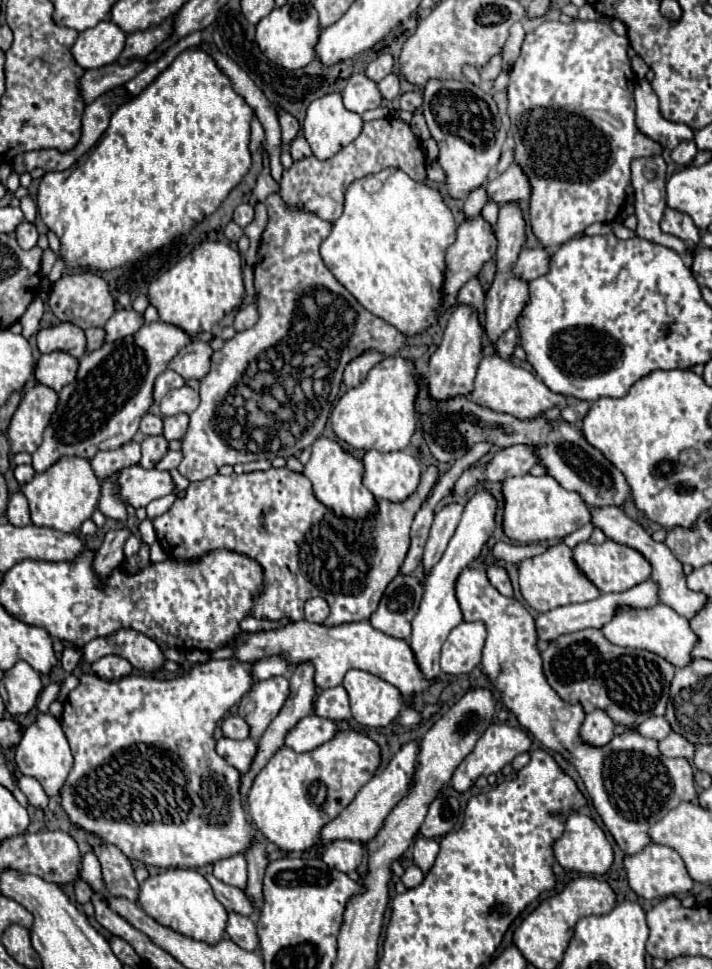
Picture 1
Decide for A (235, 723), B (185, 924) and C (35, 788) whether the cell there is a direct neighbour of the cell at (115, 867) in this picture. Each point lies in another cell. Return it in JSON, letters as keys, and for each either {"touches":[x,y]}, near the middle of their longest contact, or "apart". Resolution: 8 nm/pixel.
{"A":"apart","B":{"touches":[138,892]},"C":"apart"}

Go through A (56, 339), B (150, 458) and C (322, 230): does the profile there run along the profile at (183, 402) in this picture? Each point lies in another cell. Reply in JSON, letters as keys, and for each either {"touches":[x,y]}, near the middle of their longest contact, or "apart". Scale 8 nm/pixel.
{"A":"apart","B":"apart","C":{"touches":[198,403]}}

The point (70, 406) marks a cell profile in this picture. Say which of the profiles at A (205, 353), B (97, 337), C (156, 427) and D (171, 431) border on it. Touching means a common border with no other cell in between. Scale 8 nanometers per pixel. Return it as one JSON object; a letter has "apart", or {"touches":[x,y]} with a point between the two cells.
{"A":{"touches":[178,352]},"B":{"touches":[96,349]},"C":{"touches":[141,418]},"D":"apart"}

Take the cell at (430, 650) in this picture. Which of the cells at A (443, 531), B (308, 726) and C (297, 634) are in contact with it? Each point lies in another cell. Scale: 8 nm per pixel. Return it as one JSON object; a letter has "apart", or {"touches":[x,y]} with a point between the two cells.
{"A":{"touches":[448,541]},"B":"apart","C":{"touches":[418,663]}}

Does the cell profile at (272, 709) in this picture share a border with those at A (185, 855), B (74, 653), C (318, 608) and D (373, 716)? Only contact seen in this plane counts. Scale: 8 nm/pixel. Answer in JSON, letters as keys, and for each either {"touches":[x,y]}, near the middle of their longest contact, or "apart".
{"A":{"touches":[248,693]},"B":"apart","C":"apart","D":"apart"}

